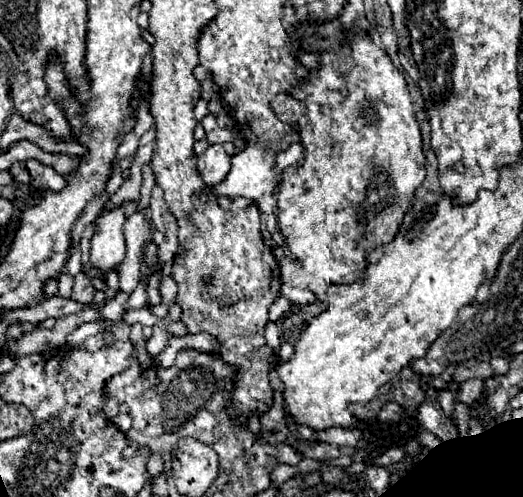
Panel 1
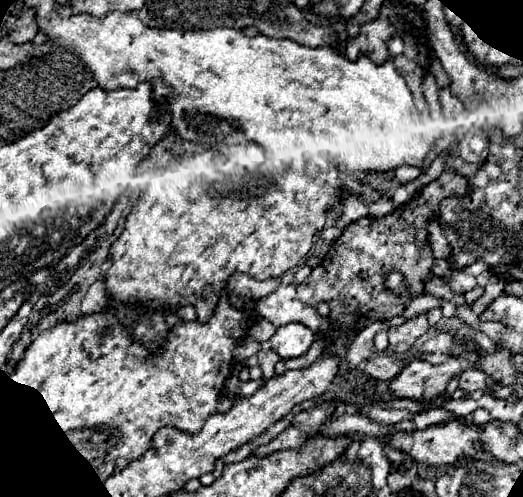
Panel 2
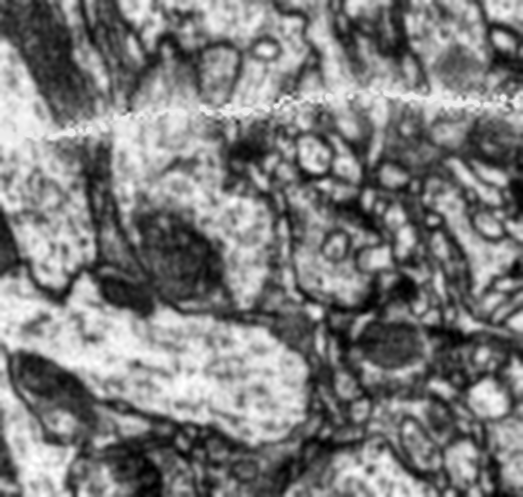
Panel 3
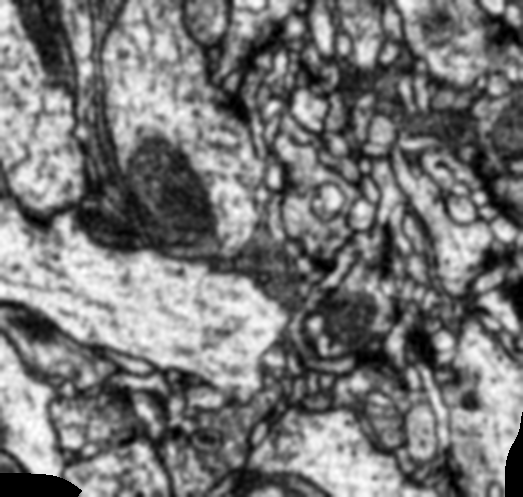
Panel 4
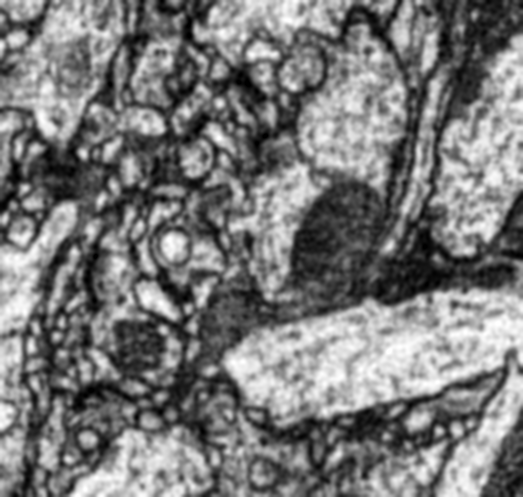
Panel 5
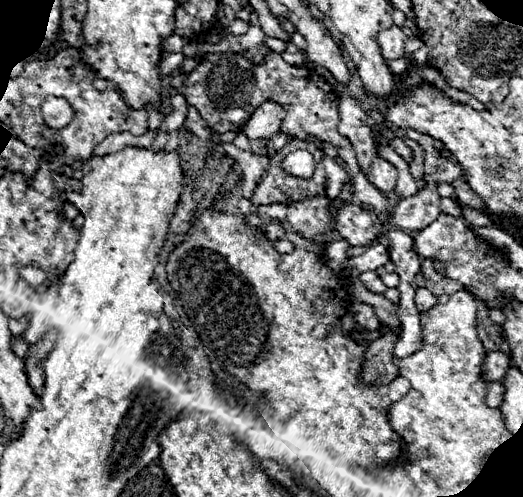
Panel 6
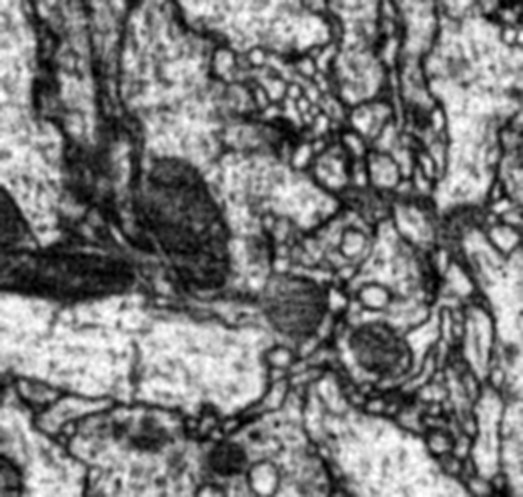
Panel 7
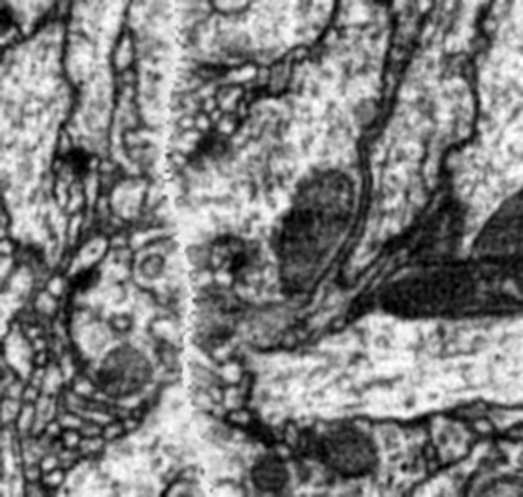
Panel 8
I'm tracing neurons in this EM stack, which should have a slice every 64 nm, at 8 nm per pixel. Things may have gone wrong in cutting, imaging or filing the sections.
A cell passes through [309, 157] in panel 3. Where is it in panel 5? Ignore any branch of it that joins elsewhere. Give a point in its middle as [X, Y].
[196, 157]

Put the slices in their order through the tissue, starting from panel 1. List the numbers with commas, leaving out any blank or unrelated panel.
1, 2, 3, 4, 5, 6, 7, 8

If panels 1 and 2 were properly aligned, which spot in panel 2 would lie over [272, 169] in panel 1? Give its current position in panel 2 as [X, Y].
[262, 289]

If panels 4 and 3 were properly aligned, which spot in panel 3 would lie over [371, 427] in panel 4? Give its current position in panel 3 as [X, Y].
[411, 451]

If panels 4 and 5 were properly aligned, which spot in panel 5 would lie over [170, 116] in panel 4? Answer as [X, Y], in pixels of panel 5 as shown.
[338, 169]

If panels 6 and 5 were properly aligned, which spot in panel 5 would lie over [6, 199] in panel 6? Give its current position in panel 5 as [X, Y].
[356, 494]

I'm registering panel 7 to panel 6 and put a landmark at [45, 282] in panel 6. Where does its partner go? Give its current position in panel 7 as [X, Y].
[119, 417]

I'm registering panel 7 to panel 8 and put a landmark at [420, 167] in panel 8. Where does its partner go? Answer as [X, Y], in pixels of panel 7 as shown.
[84, 147]

